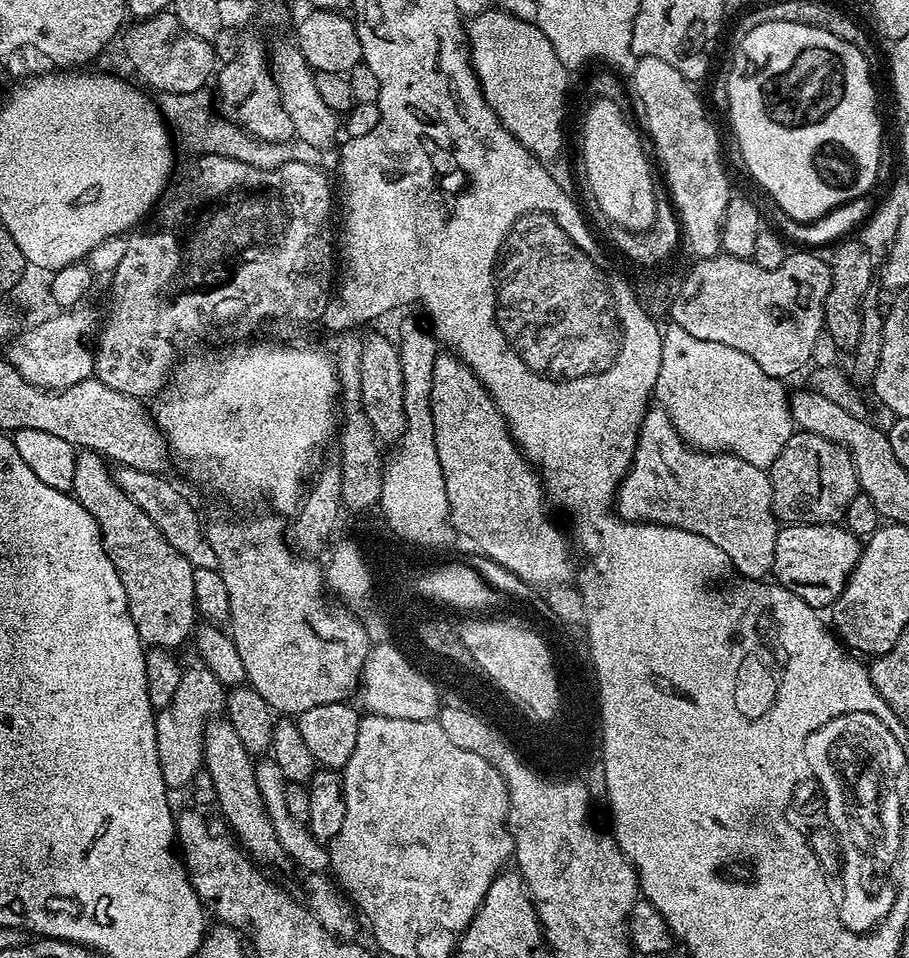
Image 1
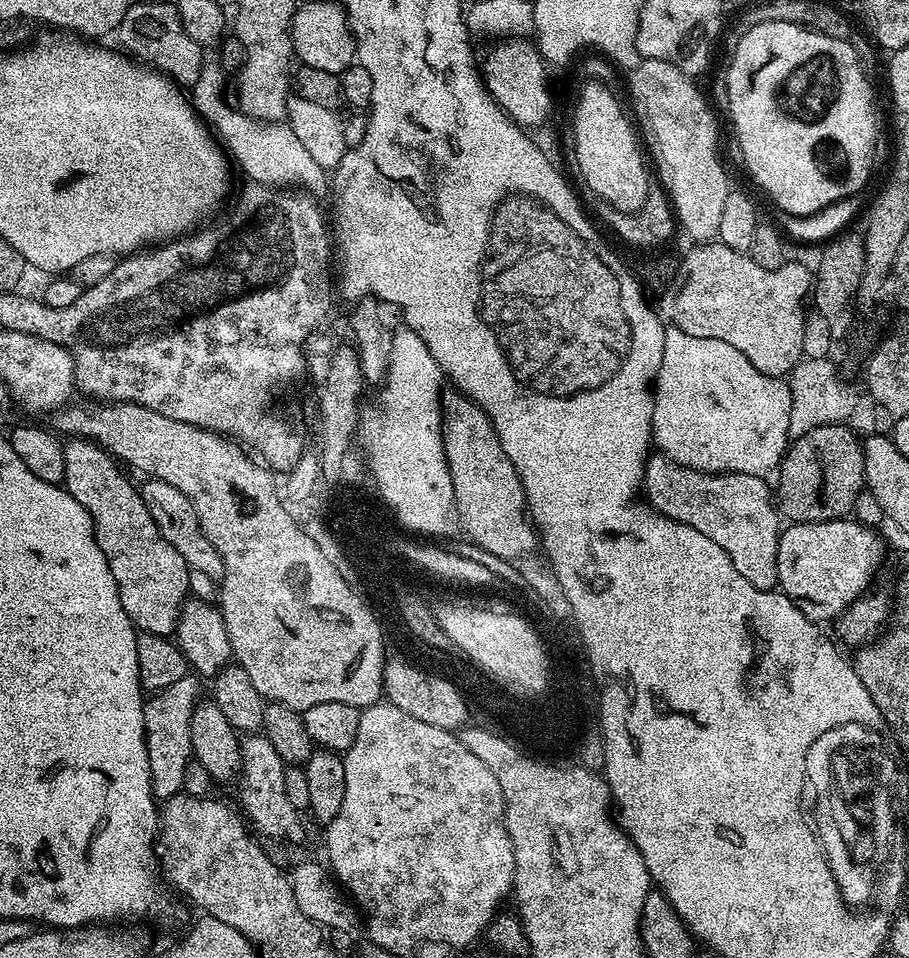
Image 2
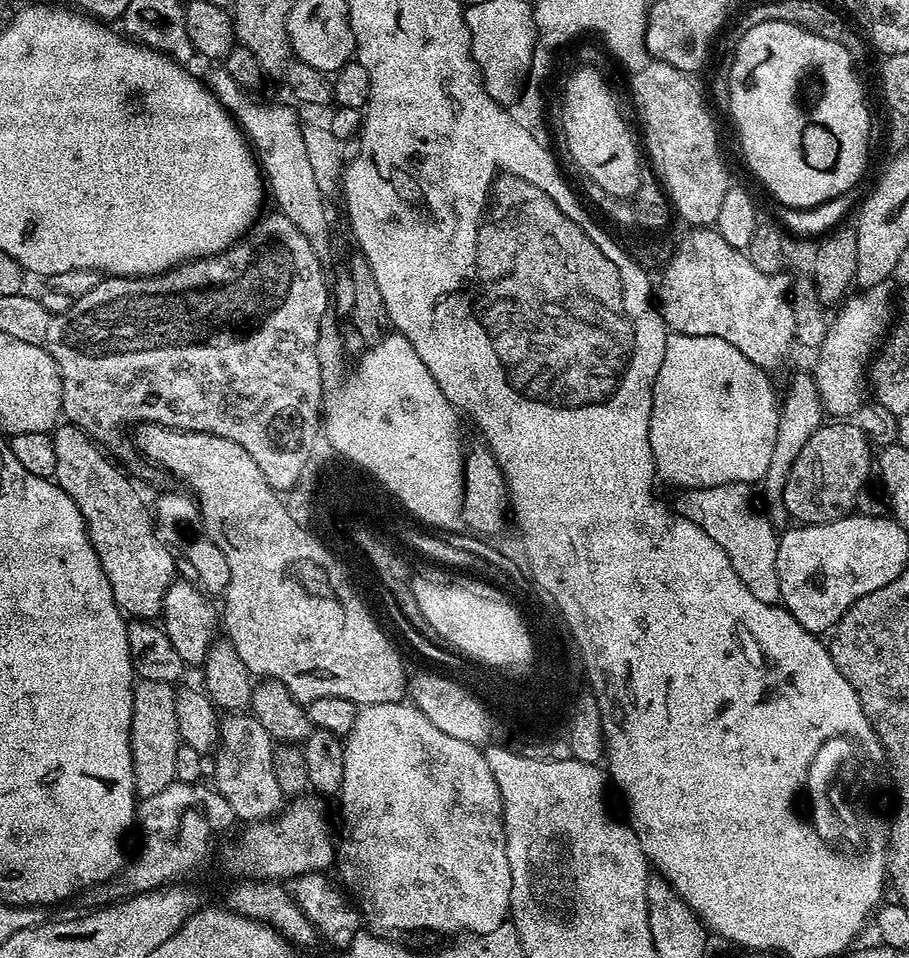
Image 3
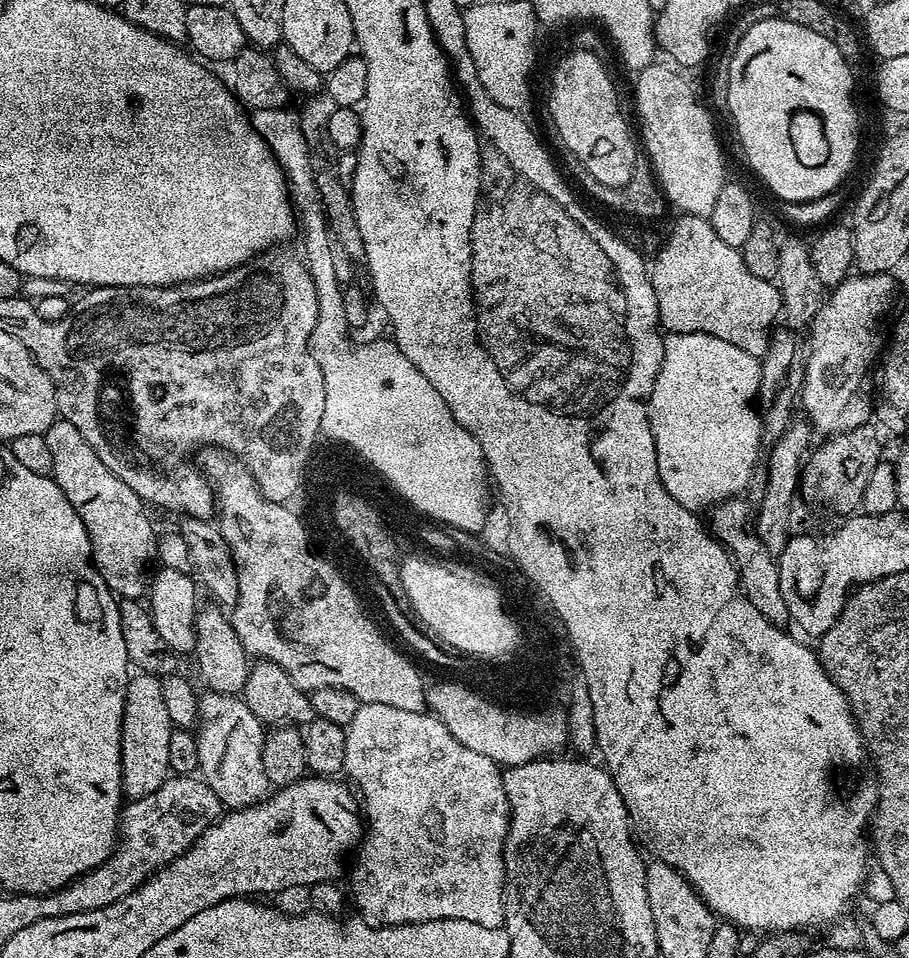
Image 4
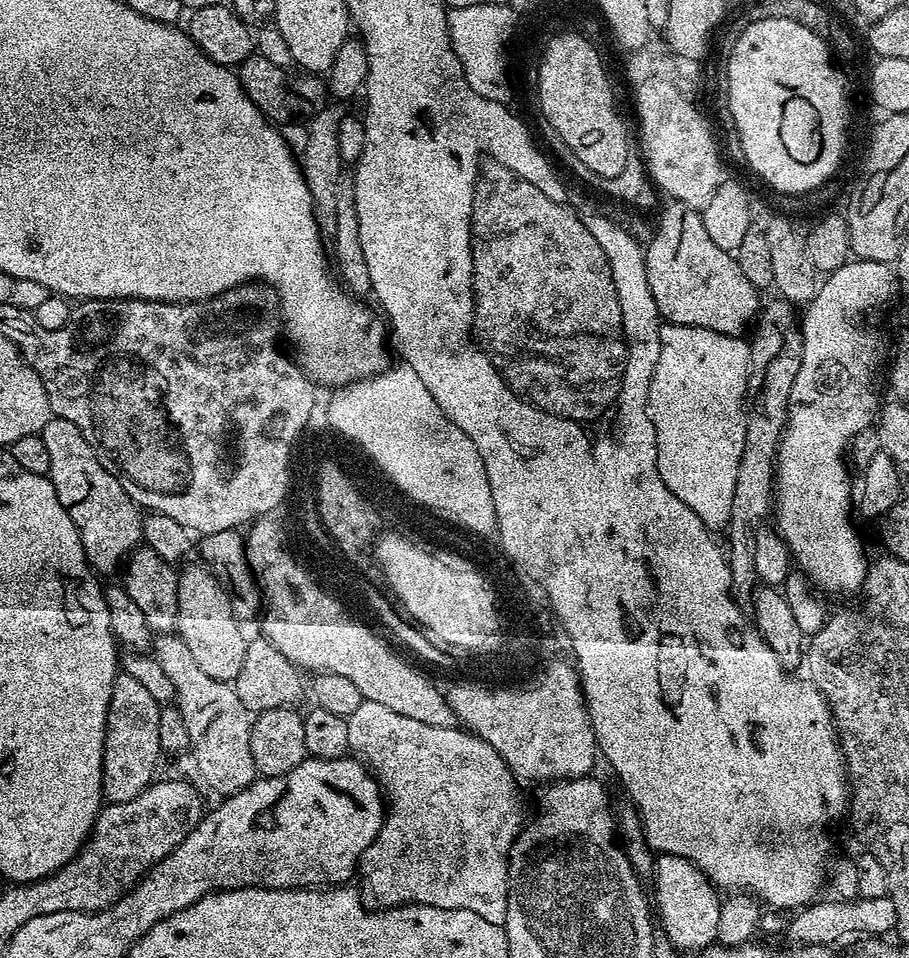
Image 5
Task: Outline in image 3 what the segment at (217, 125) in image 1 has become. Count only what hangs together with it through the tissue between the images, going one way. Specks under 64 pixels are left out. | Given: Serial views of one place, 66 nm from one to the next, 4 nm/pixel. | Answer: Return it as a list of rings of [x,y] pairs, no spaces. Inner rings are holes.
[[[216,66],[206,83],[211,92],[218,98],[239,124],[248,143],[255,152],[260,171],[266,181],[267,191],[276,199],[275,207],[284,213],[286,218],[306,234],[310,246],[314,246],[314,254],[318,254],[321,262],[328,262],[332,256],[332,240],[328,237],[328,208],[326,197],[318,190],[314,179],[309,157],[306,155],[303,130],[297,109],[288,104],[259,104],[256,100],[248,100],[249,93],[236,84],[224,66]]]

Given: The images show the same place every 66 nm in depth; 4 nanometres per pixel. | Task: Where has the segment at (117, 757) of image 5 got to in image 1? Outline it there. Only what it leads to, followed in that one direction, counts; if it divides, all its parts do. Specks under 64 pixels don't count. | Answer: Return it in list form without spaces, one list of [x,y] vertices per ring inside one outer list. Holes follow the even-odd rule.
[[[195,666],[188,668],[182,674],[178,682],[178,690],[174,693],[174,698],[170,706],[159,709],[156,714],[156,737],[158,738],[158,762],[162,766],[162,778],[170,790],[176,788],[187,789],[191,780],[200,769],[204,768],[204,725],[210,718],[216,718],[225,711],[226,708],[226,686],[209,668]]]

